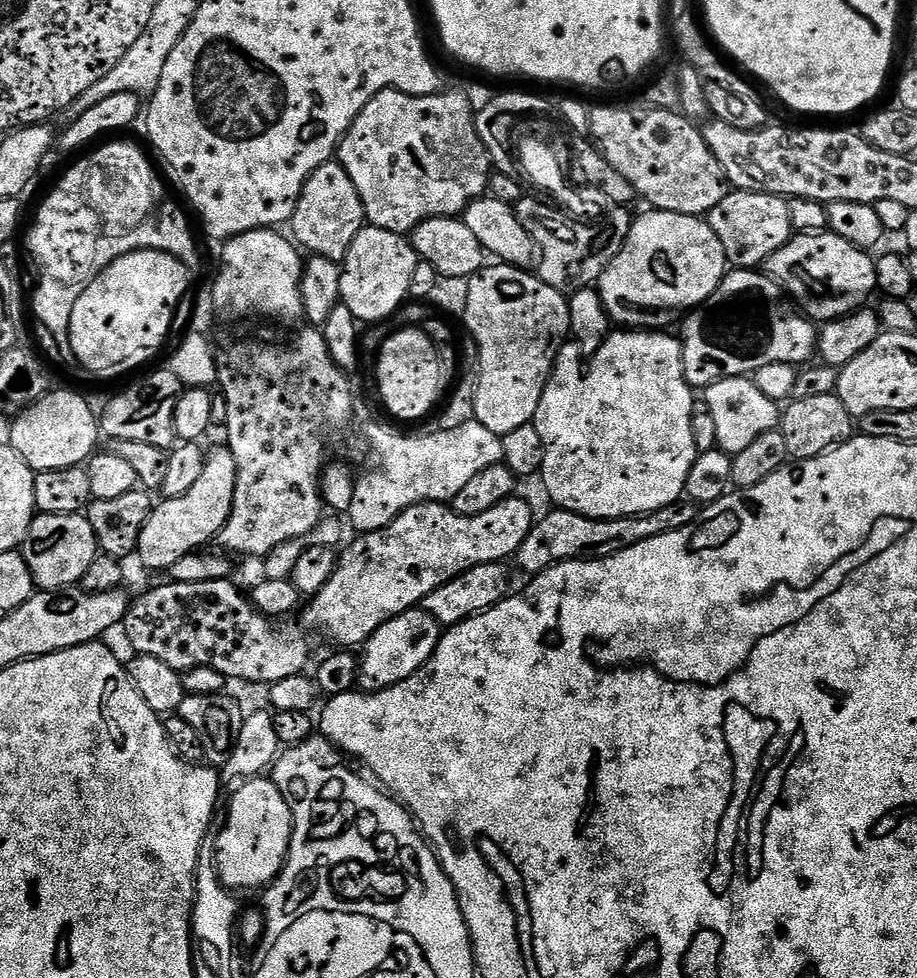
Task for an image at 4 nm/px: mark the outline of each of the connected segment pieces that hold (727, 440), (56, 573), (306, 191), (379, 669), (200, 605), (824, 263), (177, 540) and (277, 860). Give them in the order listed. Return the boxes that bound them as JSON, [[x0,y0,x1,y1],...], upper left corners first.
[[702,376,782,457],[22,514,98,590],[290,159,366,262],[358,606,441,692],[122,579,312,686],[766,230,876,322],[136,446,234,573],[214,778,292,890]]

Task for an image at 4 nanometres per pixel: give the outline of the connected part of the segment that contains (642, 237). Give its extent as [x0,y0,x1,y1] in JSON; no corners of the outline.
[598,210,729,330]

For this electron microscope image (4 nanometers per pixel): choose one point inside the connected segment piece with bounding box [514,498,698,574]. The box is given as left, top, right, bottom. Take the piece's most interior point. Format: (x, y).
(559, 535)

